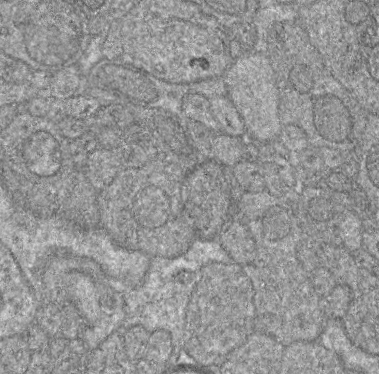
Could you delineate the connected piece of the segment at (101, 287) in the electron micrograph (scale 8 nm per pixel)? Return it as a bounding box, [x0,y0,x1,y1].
[63,271,125,352]

